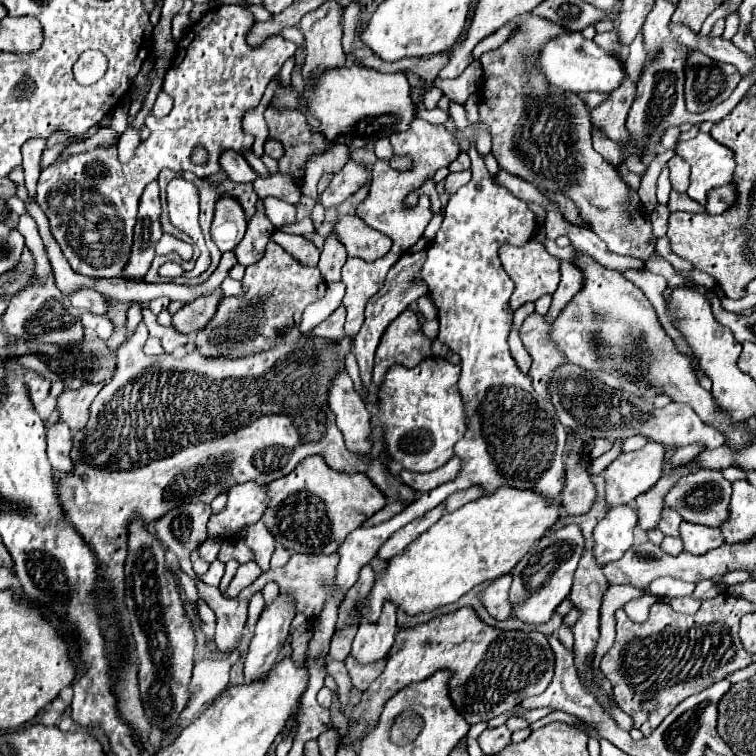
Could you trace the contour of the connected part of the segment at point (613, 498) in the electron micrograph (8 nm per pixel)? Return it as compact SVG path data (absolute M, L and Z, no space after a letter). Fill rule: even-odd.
M649 440L643 448L621 454L605 470L605 502L609 508L631 504L639 494L645 494L663 472L665 450Z

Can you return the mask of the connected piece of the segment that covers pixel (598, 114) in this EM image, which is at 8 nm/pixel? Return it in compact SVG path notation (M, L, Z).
M625 74L625 82L609 98L591 110L593 124L601 126L603 132L613 140L613 142L629 142L629 134L625 134L625 118L629 114L629 106L635 96L635 82Z

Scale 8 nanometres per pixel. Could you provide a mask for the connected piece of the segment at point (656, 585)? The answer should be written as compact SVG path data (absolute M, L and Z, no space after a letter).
M655 578L653 584L649 584L649 592L657 598L675 598L675 596L691 596L695 590L695 582L681 582L677 578Z

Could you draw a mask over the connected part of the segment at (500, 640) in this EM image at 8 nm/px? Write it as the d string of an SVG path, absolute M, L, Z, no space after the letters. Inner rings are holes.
M461 608L457 612L437 616L415 628L403 628L395 636L395 644L389 650L389 658L387 658L387 666L385 666L383 674L363 692L365 698L361 698L361 702L357 704L357 710L353 710L353 714L349 716L349 730L345 732L341 742L359 744L361 738L365 738L365 734L369 734L369 730L373 730L377 726L381 710L393 694L397 694L403 686L411 686L413 682L421 682L427 676L433 676L439 670L451 672L449 696L453 700L453 706L473 726L479 722L489 722L491 718L511 710L513 706L517 706L521 700L525 700L529 696L543 694L553 678L554 664L555 656L553 656L553 650L549 648L545 634L541 634L541 632L505 632L505 630L491 628L491 626L483 624L471 608Z

